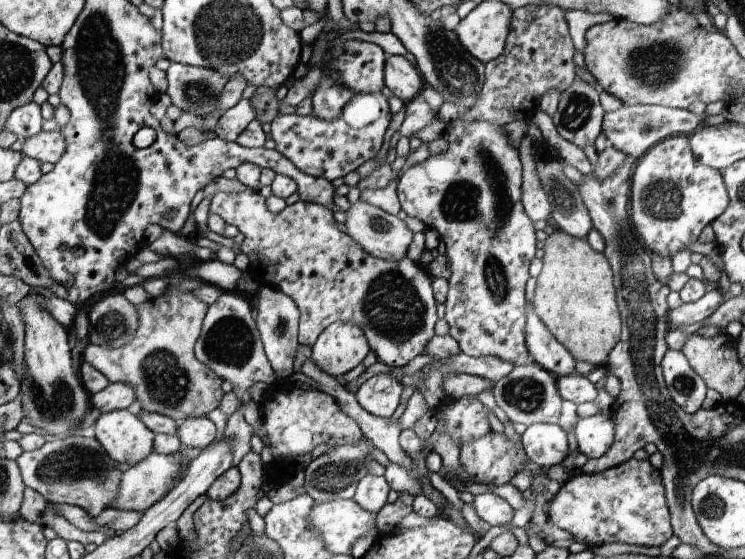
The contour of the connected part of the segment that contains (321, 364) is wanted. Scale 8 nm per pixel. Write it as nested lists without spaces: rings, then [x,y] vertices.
[[[350,320],[334,322],[311,346],[310,360],[335,380],[362,363],[370,352],[368,341],[360,325]]]

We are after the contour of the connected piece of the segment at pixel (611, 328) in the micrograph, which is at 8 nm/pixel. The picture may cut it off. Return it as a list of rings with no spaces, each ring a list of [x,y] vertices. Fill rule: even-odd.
[[[558,229],[542,243],[541,257],[544,266],[536,277],[534,312],[578,362],[584,360],[597,367],[604,366],[608,354],[620,340],[622,328],[612,268],[606,255],[596,252],[585,238],[570,236]],[[548,254],[552,262],[546,260]]]

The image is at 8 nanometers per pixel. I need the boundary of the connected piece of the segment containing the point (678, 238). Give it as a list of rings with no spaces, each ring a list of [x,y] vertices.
[[[688,136],[668,137],[635,160],[630,179],[629,212],[634,230],[650,252],[670,256],[688,249],[704,226],[728,206],[729,196],[721,171],[694,160]]]

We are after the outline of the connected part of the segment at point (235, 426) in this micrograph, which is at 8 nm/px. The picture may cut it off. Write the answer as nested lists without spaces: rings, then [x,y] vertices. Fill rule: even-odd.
[[[242,405],[227,418],[223,436],[232,440],[233,466],[237,467],[240,461],[250,452],[250,440],[254,436],[254,427],[244,419]]]

